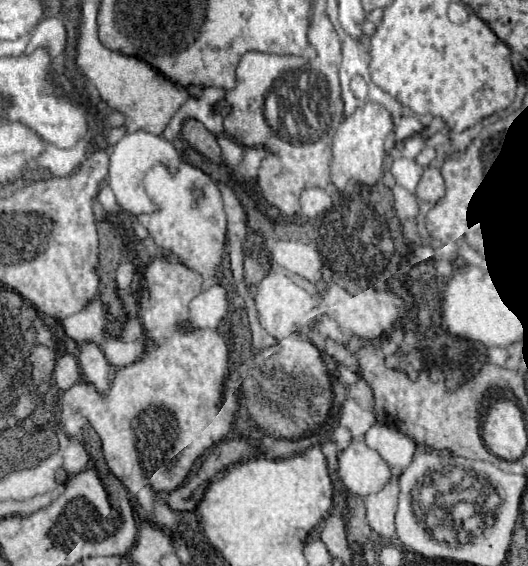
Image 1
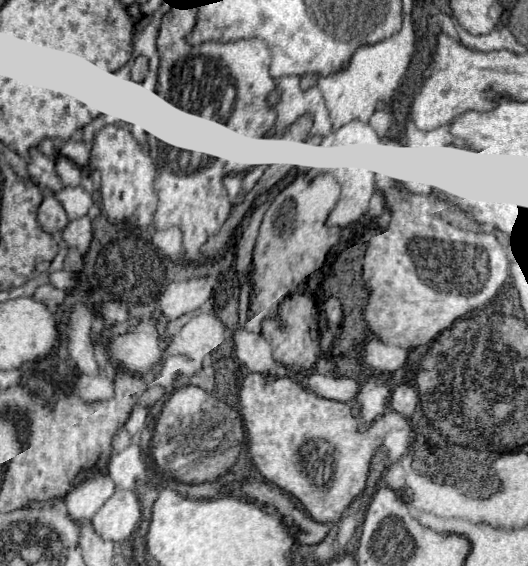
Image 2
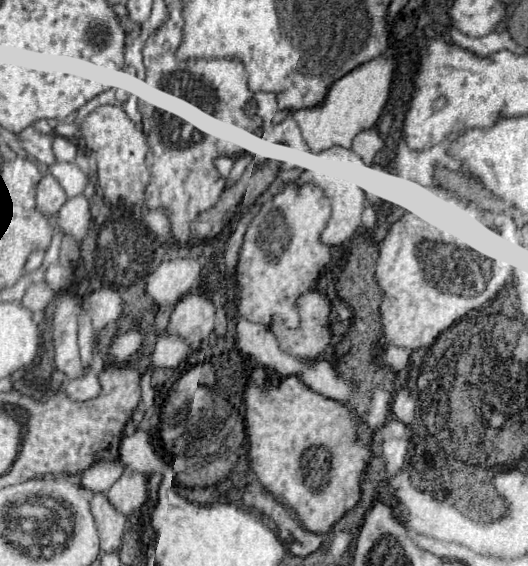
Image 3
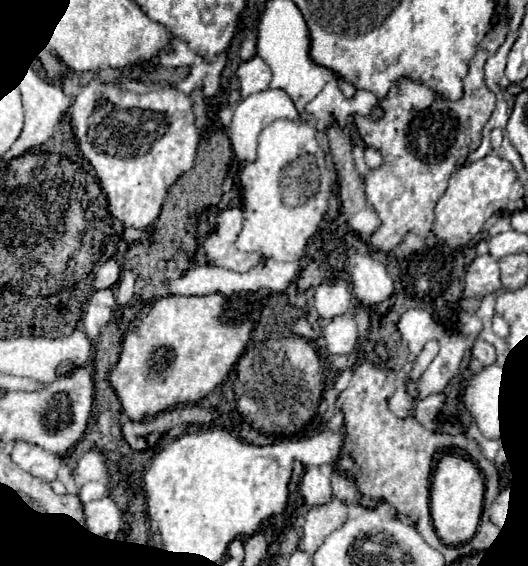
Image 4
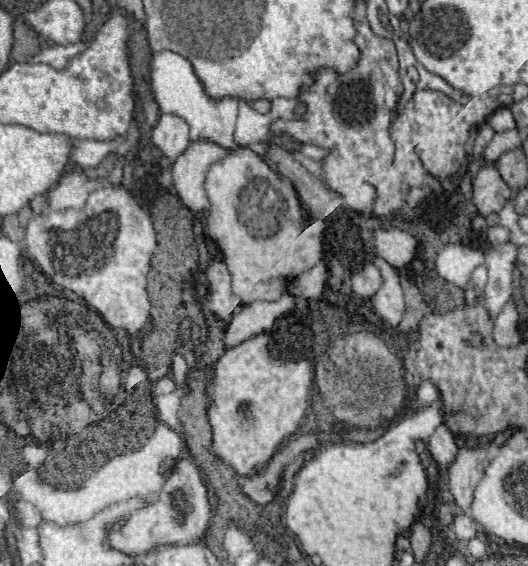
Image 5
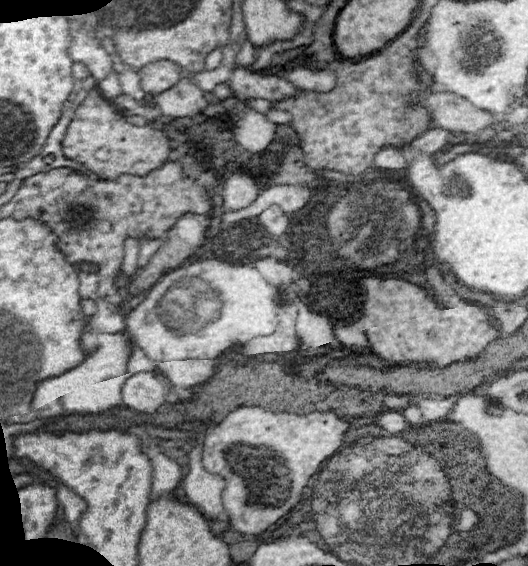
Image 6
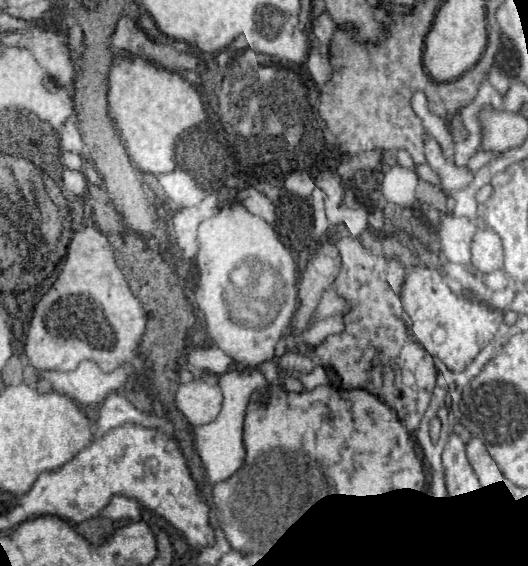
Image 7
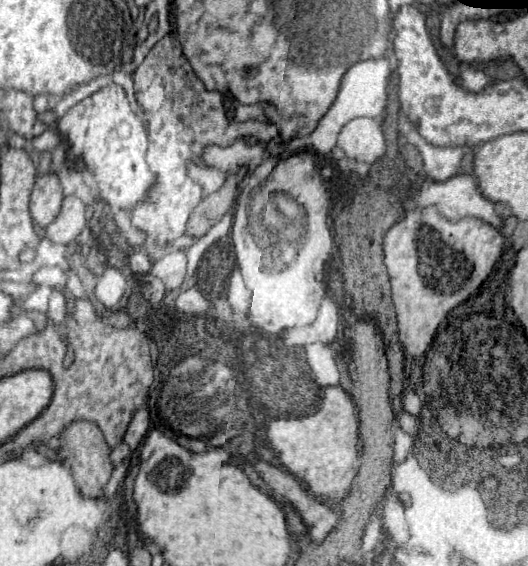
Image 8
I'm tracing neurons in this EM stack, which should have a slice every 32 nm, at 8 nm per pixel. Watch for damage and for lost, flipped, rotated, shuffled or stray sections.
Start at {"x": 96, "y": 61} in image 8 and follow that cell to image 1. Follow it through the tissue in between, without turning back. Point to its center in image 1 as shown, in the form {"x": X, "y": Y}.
{"x": 445, "y": 63}

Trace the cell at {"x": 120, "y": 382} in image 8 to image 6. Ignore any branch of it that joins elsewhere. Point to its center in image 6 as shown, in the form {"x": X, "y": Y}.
{"x": 377, "y": 103}

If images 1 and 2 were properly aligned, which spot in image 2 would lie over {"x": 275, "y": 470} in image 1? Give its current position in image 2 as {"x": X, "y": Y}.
{"x": 210, "y": 512}

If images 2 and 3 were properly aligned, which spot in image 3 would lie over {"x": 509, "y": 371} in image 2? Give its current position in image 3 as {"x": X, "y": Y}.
{"x": 504, "y": 376}

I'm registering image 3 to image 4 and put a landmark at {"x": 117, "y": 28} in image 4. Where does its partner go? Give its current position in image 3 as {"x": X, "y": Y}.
{"x": 515, "y": 152}

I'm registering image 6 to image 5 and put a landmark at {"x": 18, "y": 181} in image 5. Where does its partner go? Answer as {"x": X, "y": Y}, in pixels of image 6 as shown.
{"x": 195, "y": 543}

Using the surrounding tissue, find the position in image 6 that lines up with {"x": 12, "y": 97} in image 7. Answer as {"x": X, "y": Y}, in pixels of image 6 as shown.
{"x": 495, "y": 446}

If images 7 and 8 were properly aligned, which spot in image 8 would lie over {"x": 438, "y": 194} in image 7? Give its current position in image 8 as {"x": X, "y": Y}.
{"x": 75, "y": 270}

